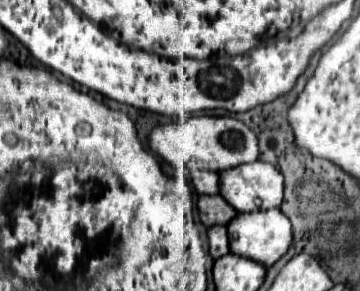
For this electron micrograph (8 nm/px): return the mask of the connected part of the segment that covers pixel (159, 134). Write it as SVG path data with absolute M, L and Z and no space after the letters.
M191 116L181 122L153 128L149 136L149 146L163 160L179 170L211 170L221 172L247 162L259 160L259 142L255 132L235 118L217 116Z

